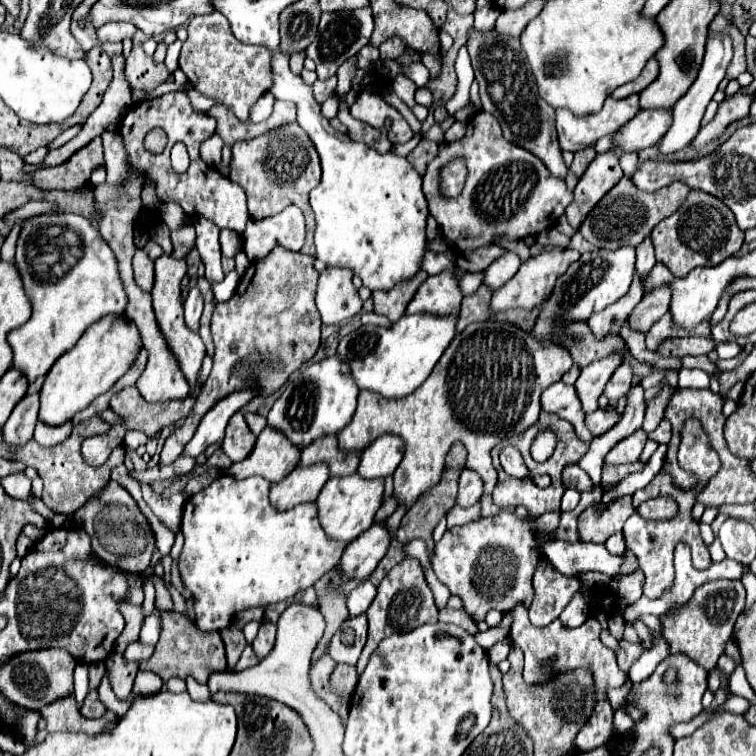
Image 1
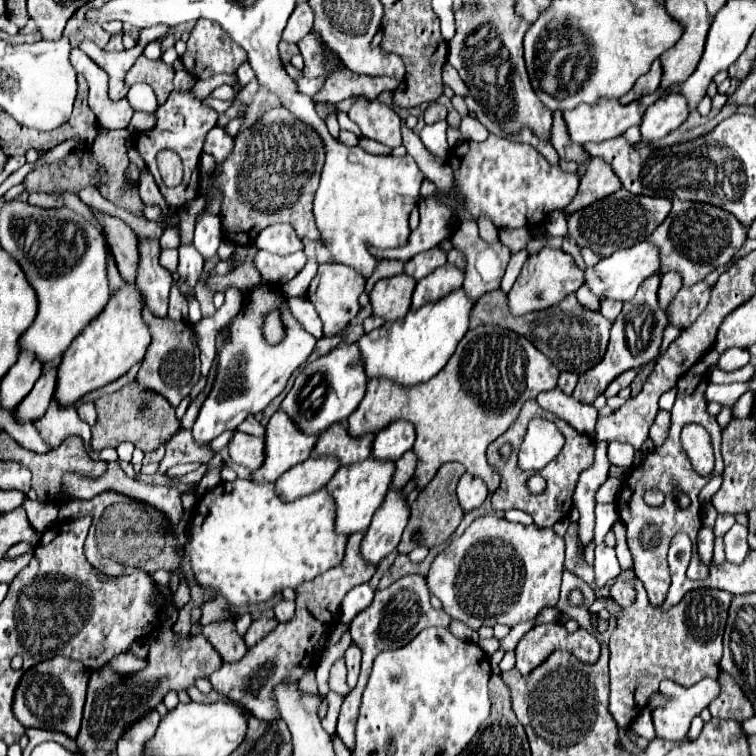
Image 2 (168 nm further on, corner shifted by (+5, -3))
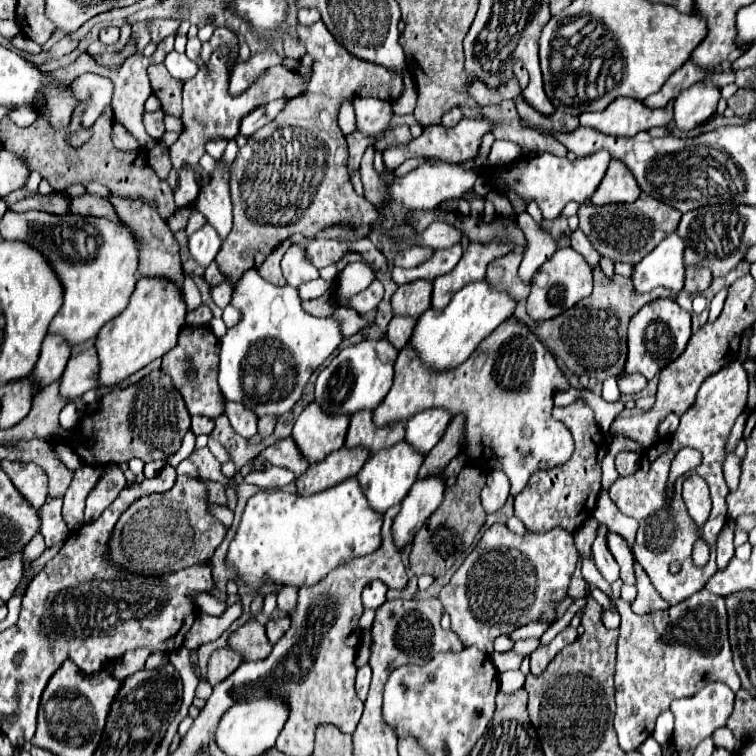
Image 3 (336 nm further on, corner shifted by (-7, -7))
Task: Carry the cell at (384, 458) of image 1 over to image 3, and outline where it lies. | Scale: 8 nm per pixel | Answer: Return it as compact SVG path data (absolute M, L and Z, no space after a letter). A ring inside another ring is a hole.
M442 408L424 410L406 422L404 442L408 442L416 452L428 454L442 438L448 422L450 422L450 416L442 412Z

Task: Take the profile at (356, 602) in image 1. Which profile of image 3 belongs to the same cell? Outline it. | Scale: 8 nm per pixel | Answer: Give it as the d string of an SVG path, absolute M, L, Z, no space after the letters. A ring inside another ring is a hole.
M378 580L366 584L366 588L362 590L362 604L364 604L364 608L376 610L378 606L382 606L386 602L386 590L388 590L386 584L378 582Z

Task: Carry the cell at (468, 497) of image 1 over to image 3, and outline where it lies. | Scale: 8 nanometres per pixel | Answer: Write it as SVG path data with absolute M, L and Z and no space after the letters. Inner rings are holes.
M500 470L490 472L486 486L482 488L482 494L480 494L486 514L500 510L508 498L508 492L510 492L510 484L508 484L508 478L504 476L504 472L500 472Z

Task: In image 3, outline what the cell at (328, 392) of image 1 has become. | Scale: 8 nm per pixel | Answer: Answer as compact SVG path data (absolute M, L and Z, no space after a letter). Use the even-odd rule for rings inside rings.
M386 338L362 340L354 346L340 350L340 354L318 374L314 402L332 416L352 416L360 410L374 410L392 386L396 356L398 350L388 344Z

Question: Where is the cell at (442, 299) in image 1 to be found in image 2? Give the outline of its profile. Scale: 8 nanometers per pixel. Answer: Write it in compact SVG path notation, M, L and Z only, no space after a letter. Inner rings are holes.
M444 264L442 268L436 268L432 274L428 274L424 280L416 284L412 308L420 308L426 302L440 300L448 292L460 288L464 282L464 272L452 264Z

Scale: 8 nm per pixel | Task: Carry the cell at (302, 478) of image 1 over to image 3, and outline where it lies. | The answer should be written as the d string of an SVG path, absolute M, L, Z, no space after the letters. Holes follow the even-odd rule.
M340 448L326 456L322 462L310 464L308 470L296 478L296 490L300 496L312 496L316 492L324 492L348 478L354 478L370 452L364 448Z

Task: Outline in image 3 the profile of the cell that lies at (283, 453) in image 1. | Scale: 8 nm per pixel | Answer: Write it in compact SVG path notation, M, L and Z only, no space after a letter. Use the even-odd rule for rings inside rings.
M316 402L308 404L296 418L292 438L308 464L324 460L330 452L340 450L344 444L344 432L348 430L348 418L324 416Z

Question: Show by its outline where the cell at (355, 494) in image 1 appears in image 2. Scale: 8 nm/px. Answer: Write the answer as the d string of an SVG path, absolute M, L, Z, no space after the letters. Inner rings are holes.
M368 458L360 464L342 466L334 474L334 478L328 482L328 492L336 500L336 514L338 514L336 516L336 532L342 532L342 534L366 532L374 512L384 502L386 490L392 482L394 468L396 468L394 462L382 462L382 460L376 460L376 458Z

